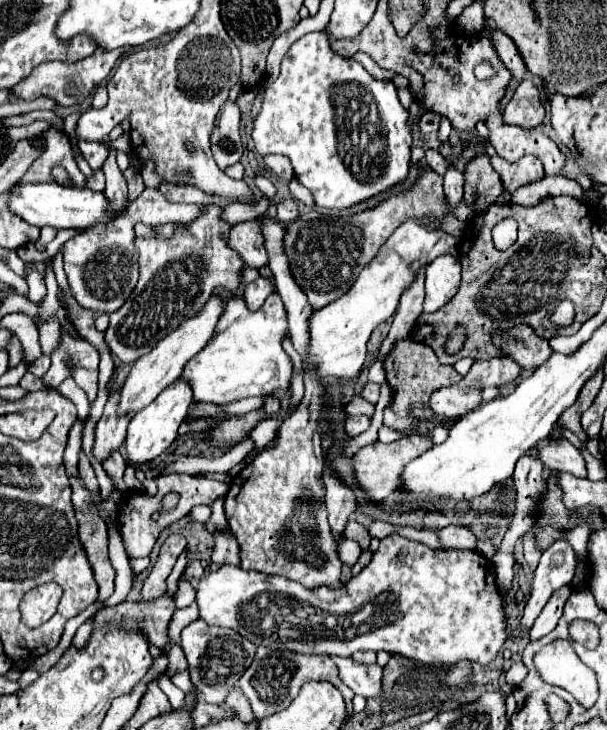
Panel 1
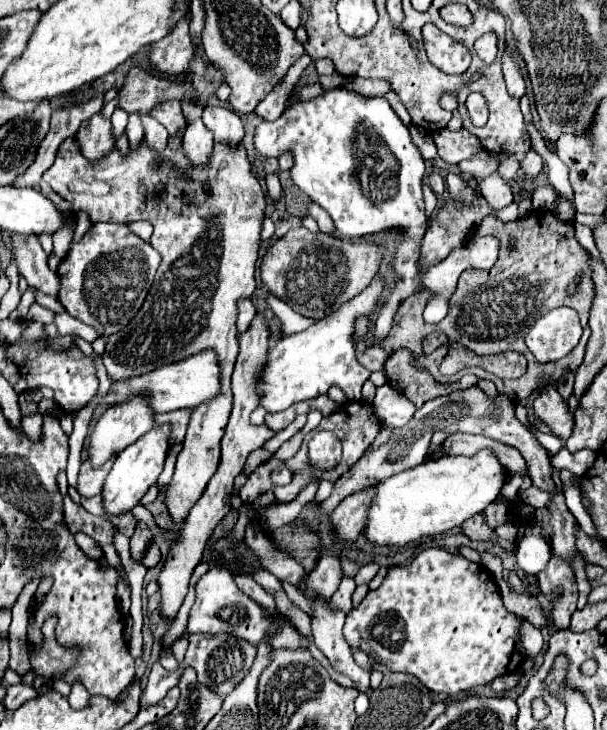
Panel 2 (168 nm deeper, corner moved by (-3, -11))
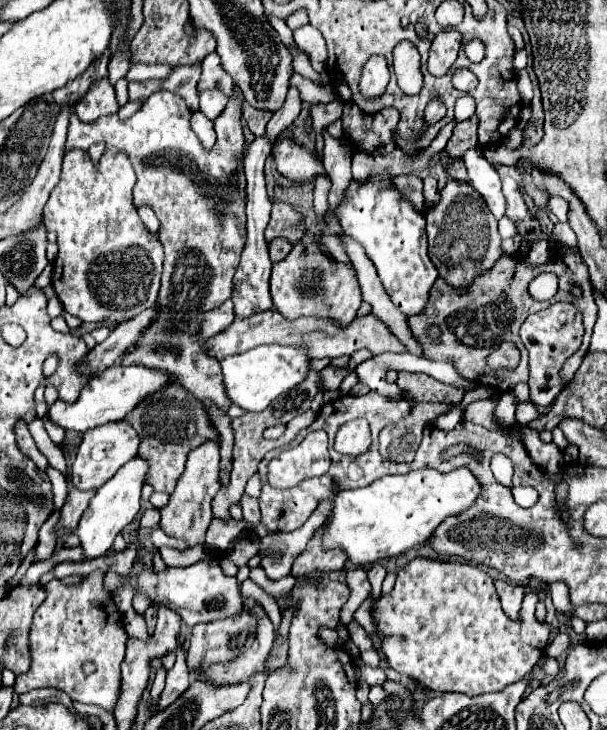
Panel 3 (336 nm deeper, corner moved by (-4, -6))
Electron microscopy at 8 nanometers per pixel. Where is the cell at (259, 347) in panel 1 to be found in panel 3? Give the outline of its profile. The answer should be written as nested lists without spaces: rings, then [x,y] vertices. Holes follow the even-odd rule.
[[[112,365],[98,377],[94,377],[82,391],[76,403],[68,405],[64,401],[56,401],[54,405],[48,407],[48,415],[54,423],[58,423],[64,429],[76,429],[76,431],[86,431],[96,425],[108,423],[108,421],[120,421],[124,419],[126,413],[130,413],[140,401],[148,399],[150,395],[162,391],[168,387],[174,379],[166,375],[164,371],[158,369],[148,369],[148,367],[122,367],[122,365]]]

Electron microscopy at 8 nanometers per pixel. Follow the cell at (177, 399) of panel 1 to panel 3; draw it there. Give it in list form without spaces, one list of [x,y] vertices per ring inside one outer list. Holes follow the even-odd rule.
[[[136,455],[126,465],[122,465],[122,469],[118,469],[116,475],[110,477],[110,481],[106,481],[106,485],[102,485],[96,491],[96,495],[92,497],[92,501],[90,501],[88,509],[84,511],[84,515],[78,523],[78,529],[76,529],[76,535],[80,537],[80,545],[88,559],[100,557],[108,549],[112,549],[114,537],[138,515],[146,471],[148,471],[148,463],[140,455]]]

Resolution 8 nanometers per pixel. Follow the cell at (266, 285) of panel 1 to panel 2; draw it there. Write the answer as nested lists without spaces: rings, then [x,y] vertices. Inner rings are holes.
[[[241,298],[237,300],[237,310],[237,334],[241,334],[249,326],[249,320],[253,320],[255,316],[255,304],[249,298]]]

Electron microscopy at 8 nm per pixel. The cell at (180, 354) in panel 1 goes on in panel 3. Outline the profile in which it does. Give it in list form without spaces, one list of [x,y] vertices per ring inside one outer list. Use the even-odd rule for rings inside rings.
[[[124,419],[118,423],[104,423],[102,427],[94,427],[94,431],[86,431],[72,465],[72,483],[82,491],[102,487],[128,459],[134,457],[138,445],[138,433],[130,427],[130,423],[124,423]]]

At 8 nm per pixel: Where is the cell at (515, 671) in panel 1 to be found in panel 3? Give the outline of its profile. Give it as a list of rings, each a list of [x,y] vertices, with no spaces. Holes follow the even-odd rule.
[[[559,633],[552,641],[549,642],[545,650],[549,656],[557,658],[571,645],[572,641],[569,636],[565,633]]]

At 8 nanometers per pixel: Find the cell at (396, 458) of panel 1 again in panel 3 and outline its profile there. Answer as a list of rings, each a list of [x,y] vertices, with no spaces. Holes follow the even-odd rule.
[[[318,529],[310,539],[308,547],[298,555],[292,565],[294,577],[310,577],[314,571],[336,571],[346,563],[346,555],[342,551],[326,551],[322,547],[322,531]]]

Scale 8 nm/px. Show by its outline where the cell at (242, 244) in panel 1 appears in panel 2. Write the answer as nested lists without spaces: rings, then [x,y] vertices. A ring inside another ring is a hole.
[[[299,226],[277,238],[261,264],[261,278],[273,296],[307,318],[323,318],[361,294],[381,264],[383,250],[375,244],[349,244]]]

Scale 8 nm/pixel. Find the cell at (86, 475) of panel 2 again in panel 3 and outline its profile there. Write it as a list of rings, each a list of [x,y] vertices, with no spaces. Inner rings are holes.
[[[70,487],[70,493],[68,493],[68,499],[62,507],[62,521],[58,523],[56,527],[56,533],[60,529],[76,529],[78,525],[78,519],[82,517],[84,509],[88,507],[88,501],[92,499],[94,491],[74,491],[74,487]]]

